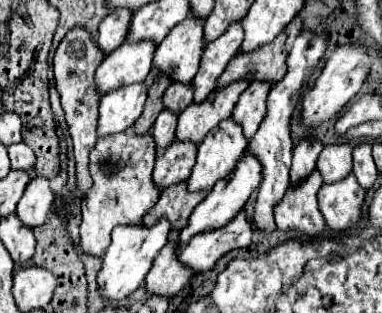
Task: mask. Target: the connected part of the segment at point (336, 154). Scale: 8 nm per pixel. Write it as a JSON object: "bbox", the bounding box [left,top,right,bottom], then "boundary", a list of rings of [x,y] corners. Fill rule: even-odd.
{"bbox":[317,143,351,183],"boundary":[[[349,143],[345,145],[329,145],[321,151],[317,159],[317,169],[323,175],[325,183],[337,183],[351,173],[351,151]]]}

